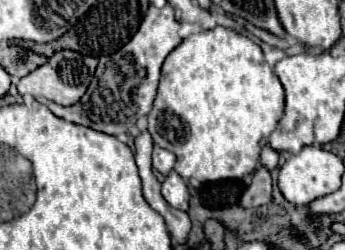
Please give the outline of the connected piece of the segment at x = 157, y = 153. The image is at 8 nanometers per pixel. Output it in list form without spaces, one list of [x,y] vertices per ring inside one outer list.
[[[155,145],[153,147],[153,169],[157,169],[163,175],[167,175],[173,169],[173,165],[175,165],[175,155]]]

